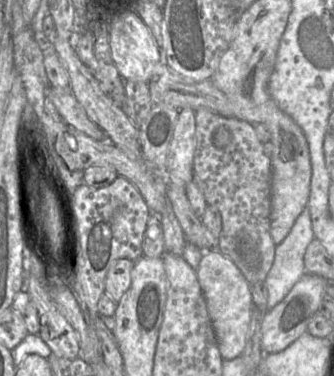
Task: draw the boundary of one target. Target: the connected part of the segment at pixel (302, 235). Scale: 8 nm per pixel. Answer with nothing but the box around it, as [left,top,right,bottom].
[265,204,314,309]

